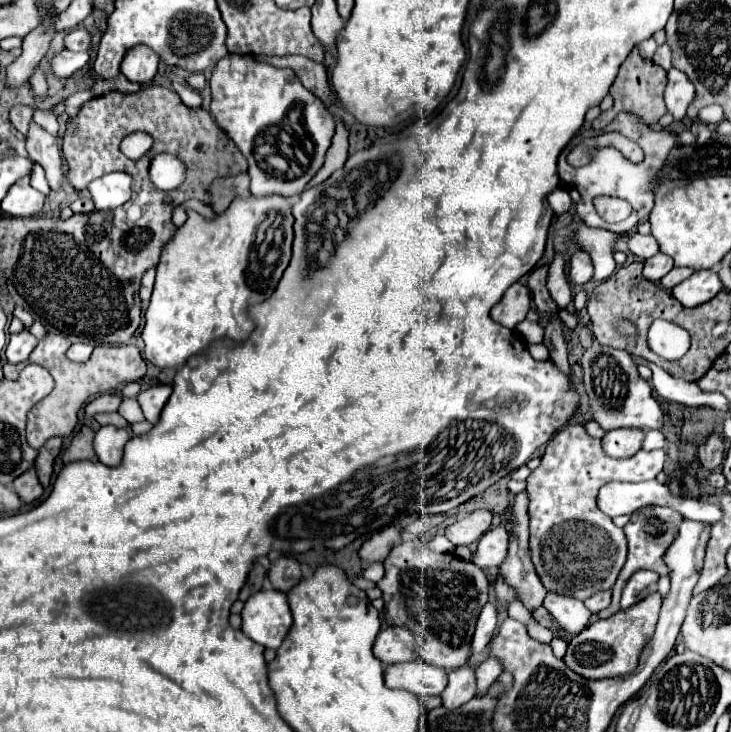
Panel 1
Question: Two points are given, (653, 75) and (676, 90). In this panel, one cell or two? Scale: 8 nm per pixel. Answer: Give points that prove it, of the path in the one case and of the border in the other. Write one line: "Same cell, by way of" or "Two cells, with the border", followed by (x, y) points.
Two cells, with the border (667, 71), (667, 86), (663, 95), (665, 105), (667, 108), (667, 113)

